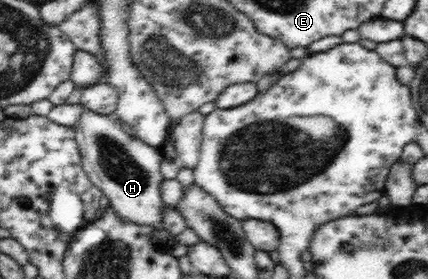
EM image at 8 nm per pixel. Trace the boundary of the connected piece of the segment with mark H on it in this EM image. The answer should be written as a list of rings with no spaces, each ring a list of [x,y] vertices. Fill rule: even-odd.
[[[84,106],[73,128],[83,170],[109,199],[113,211],[125,221],[162,229],[162,207],[165,205],[160,198],[160,183],[165,179],[160,172],[162,151],[132,138],[124,132],[123,123],[116,123],[110,115],[100,115]]]

